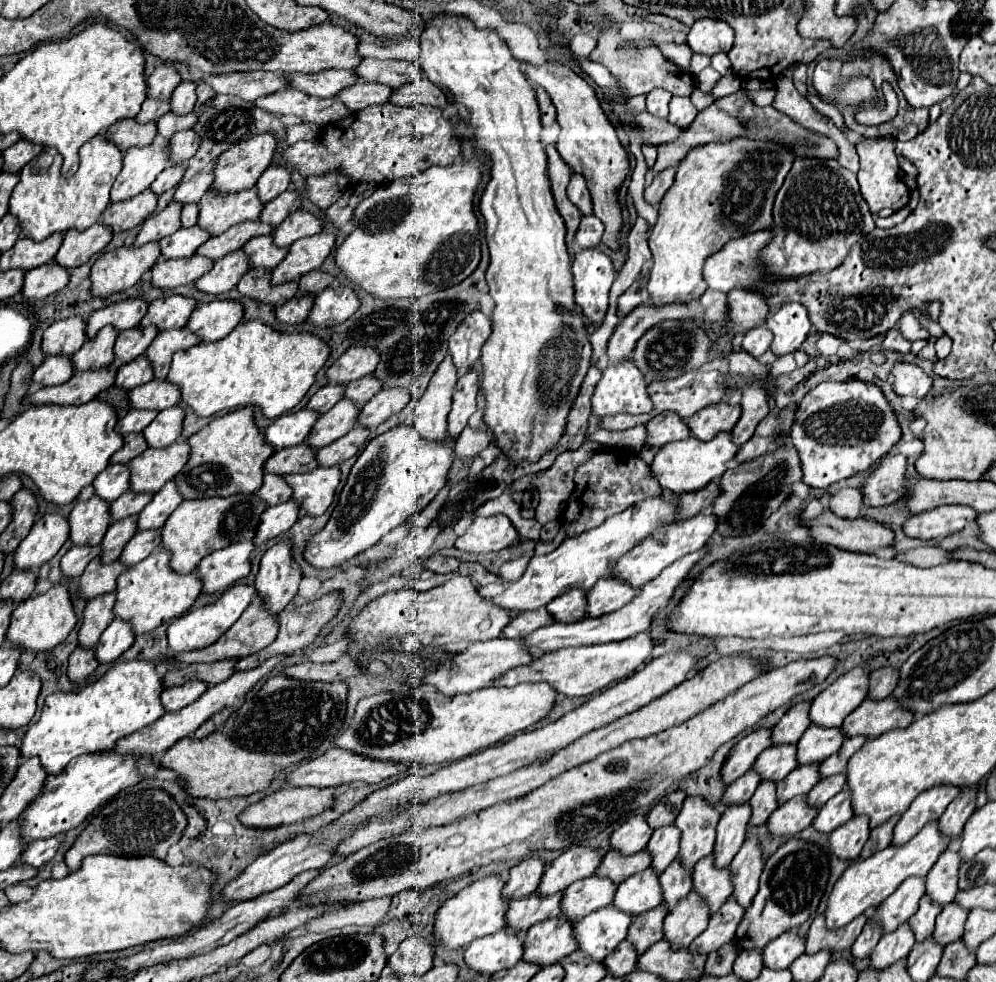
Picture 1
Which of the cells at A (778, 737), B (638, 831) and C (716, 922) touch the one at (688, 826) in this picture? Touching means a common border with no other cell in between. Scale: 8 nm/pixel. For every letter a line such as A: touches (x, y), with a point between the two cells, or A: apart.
A: apart
B: apart
C: apart

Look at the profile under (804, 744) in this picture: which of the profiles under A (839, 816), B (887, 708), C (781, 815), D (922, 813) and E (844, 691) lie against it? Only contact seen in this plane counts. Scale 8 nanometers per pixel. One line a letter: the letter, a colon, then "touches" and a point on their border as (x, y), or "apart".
A: apart
B: touches (842, 733)
C: apart
D: apart
E: touches (826, 726)

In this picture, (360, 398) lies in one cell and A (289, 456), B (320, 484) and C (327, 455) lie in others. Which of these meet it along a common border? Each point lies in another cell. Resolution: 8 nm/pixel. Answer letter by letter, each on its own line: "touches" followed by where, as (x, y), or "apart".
A: apart
B: apart
C: apart

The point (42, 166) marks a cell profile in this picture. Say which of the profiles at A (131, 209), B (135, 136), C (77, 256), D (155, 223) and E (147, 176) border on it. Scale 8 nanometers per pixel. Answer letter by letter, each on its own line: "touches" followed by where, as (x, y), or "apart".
A: touches (103, 212)
B: touches (112, 143)
C: touches (80, 230)
D: apart
E: touches (116, 177)

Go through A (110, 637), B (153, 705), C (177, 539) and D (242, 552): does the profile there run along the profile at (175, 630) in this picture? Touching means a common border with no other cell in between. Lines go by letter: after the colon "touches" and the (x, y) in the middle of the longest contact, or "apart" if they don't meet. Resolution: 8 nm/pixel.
A: apart
B: apart
C: apart
D: touches (229, 586)

